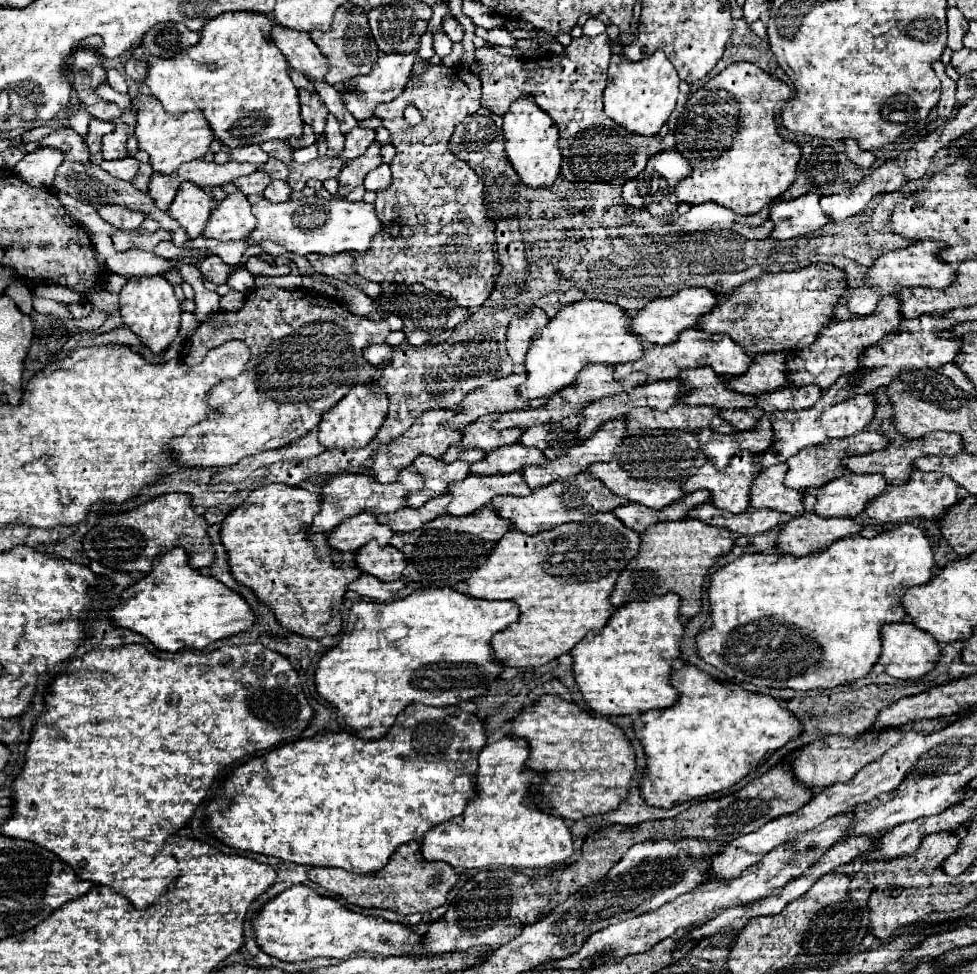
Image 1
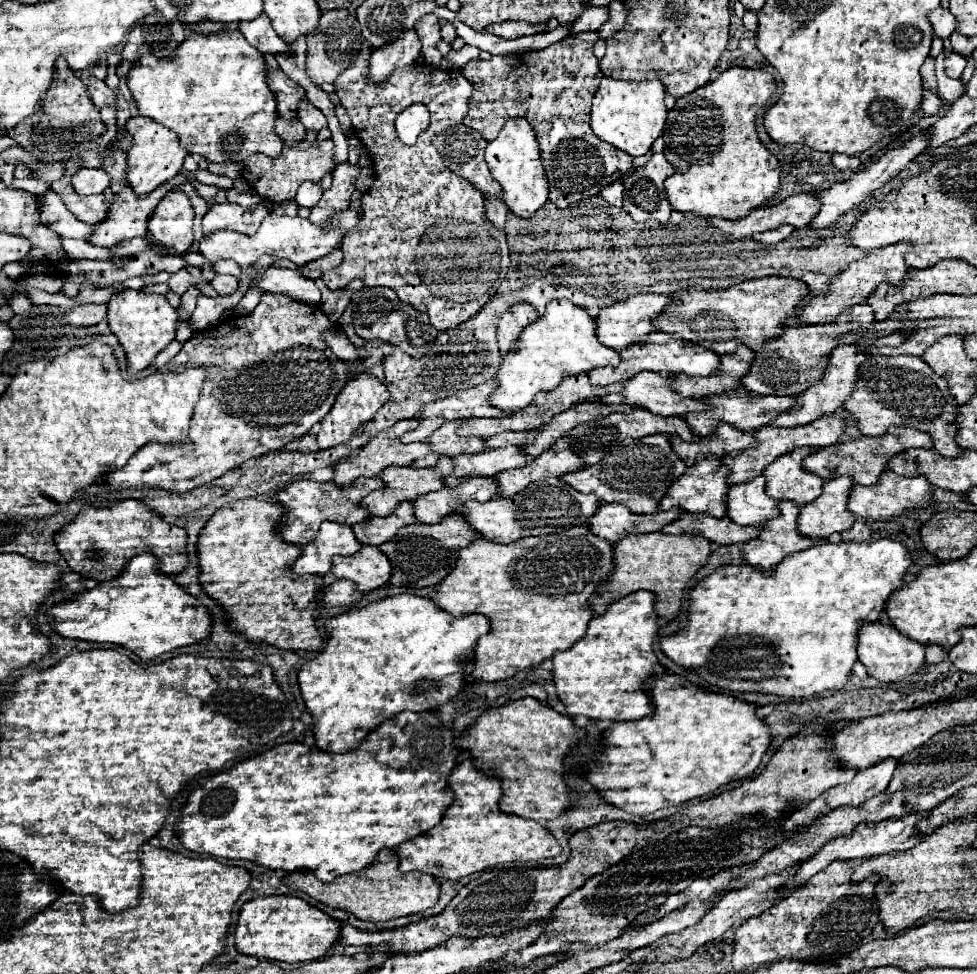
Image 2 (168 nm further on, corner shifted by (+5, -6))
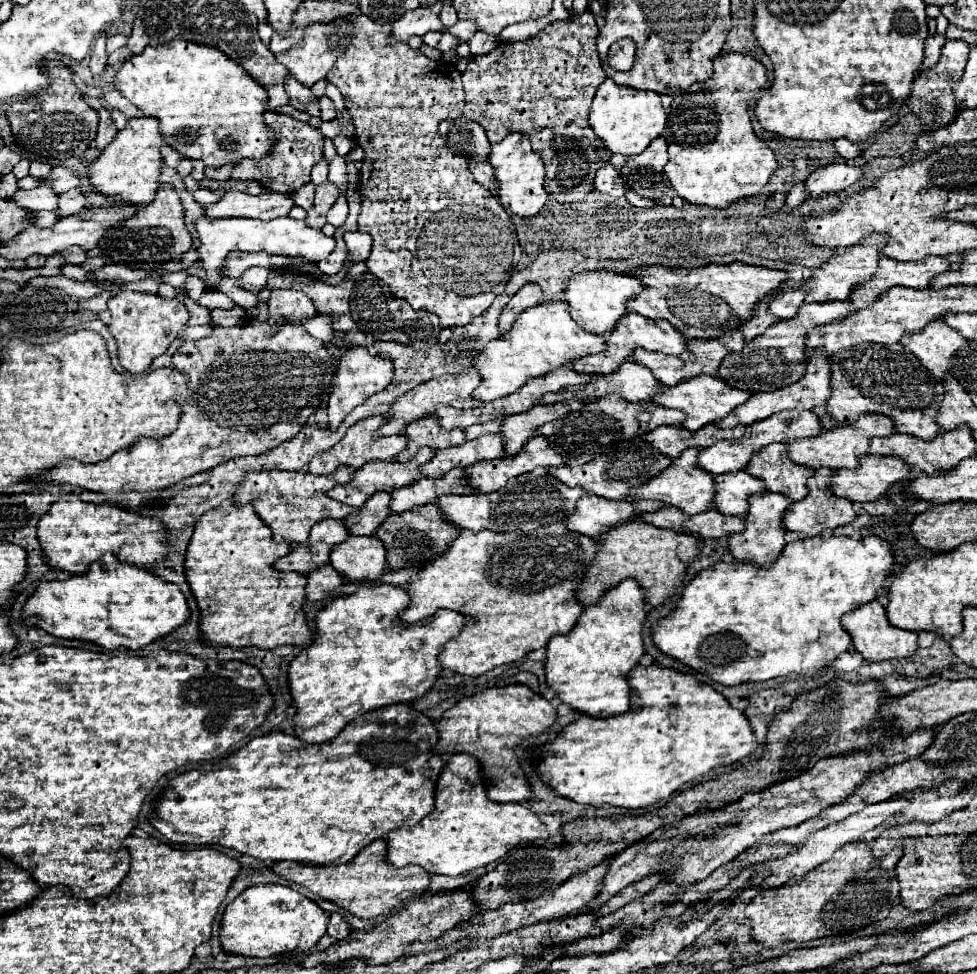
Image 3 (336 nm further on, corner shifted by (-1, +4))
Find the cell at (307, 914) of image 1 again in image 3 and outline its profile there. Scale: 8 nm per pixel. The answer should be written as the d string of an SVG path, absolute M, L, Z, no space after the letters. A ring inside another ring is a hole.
M259 884L243 890L223 912L221 948L235 956L269 958L311 950L327 932L329 916L303 894L281 884Z

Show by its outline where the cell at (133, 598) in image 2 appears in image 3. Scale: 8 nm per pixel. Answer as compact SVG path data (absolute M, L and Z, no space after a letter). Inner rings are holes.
M105 554L83 574L39 584L25 602L21 616L27 626L37 626L59 638L93 642L105 650L139 650L185 624L189 608L179 586Z

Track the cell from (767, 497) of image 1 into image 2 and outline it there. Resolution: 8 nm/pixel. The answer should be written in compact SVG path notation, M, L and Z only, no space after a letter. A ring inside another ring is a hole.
M757 476L751 482L733 484L729 488L727 508L729 518L741 526L761 526L769 518L779 516L777 500L769 498L765 492L765 476Z

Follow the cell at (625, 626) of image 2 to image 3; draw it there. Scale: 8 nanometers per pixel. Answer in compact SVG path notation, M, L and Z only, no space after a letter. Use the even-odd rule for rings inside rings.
M623 580L619 586L607 590L601 602L583 610L571 634L557 634L547 642L545 682L563 704L591 718L615 716L629 708L631 688L627 674L645 654L641 638L645 624L643 606L643 588L633 580Z

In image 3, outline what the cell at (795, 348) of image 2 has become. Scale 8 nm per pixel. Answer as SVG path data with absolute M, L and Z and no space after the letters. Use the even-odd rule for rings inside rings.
M797 318L781 320L769 326L761 336L743 346L741 352L727 354L719 364L717 378L723 378L729 386L747 392L769 392L791 382L797 382L805 370L805 328Z

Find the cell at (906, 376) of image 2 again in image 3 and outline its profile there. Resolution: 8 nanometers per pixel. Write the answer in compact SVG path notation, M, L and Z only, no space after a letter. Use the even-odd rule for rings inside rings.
M865 342L859 346L851 346L847 350L835 352L831 356L831 398L827 400L827 414L841 424L855 422L865 412L883 414L895 422L895 432L931 440L941 430L935 422L939 402L941 402L941 396L937 396L937 394L941 394L941 388L943 388L943 384L935 382L935 378L919 364L919 360L913 354L909 354L907 350L903 350L901 344L885 346L885 344Z

